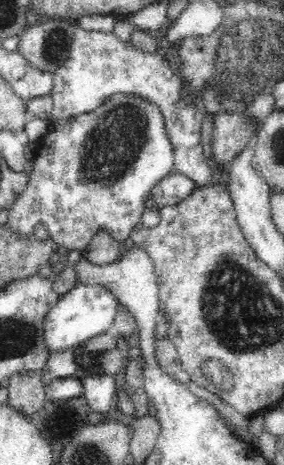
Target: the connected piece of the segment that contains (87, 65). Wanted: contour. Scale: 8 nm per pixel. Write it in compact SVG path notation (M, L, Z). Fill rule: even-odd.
M73 21L74 36L73 45L70 54L63 66L53 72L53 112L50 119L57 121L69 120L80 116L81 114L93 113L98 107L117 93L133 94L134 96L144 98L150 104L157 105L161 109L163 119L165 119L166 136L169 137L170 144L173 145L174 170L175 172L187 175L193 179L196 188L205 187L211 184L211 168L203 155L203 146L201 145L201 130L205 115L199 113L195 106L186 106L178 104L178 90L181 86L181 77L173 71L174 64L167 60L168 52L158 49L157 52L141 52L137 50L130 42L123 42L111 32L97 32L87 30L82 27L83 21Z

